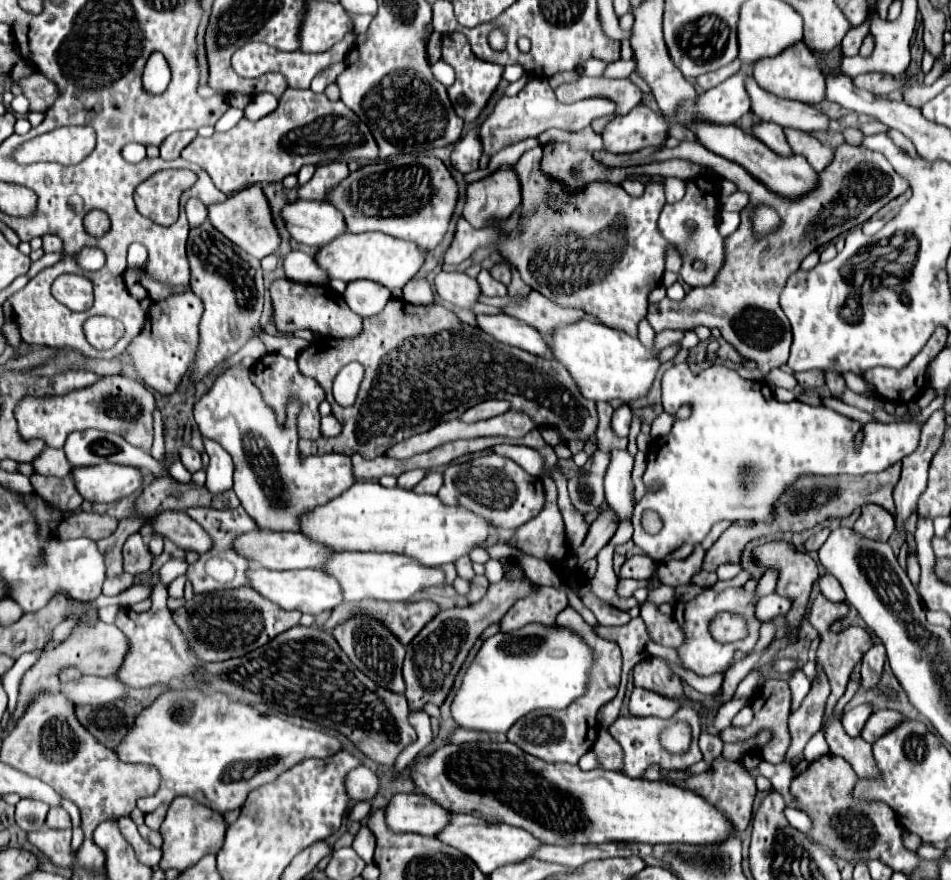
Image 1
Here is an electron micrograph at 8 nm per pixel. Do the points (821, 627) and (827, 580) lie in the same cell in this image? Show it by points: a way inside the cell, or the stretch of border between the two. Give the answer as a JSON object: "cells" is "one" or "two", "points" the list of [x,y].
{"cells":"two","points":[[821,594],[822,596],[825,596],[829,601],[832,601],[833,603],[840,603],[842,600]]}

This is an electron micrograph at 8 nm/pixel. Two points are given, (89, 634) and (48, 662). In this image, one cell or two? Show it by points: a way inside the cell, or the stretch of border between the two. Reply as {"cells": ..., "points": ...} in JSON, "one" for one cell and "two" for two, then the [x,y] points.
{"cells":"one","points":[[70,652]]}

